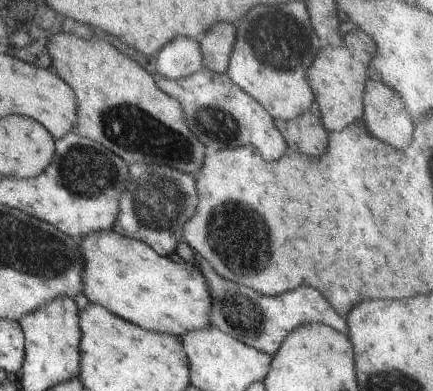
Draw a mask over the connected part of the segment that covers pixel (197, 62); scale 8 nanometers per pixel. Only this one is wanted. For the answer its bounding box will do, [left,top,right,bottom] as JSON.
[156,36,205,80]

